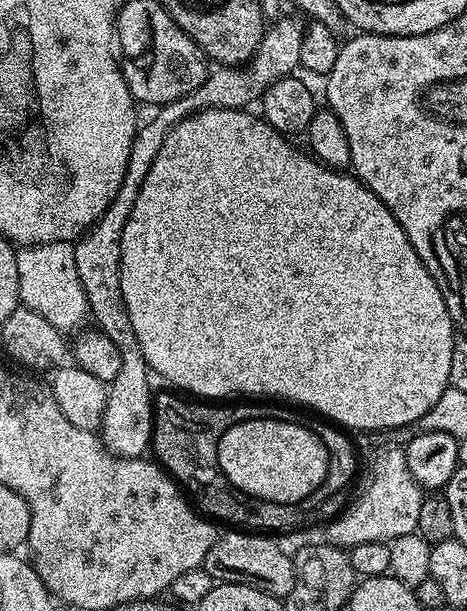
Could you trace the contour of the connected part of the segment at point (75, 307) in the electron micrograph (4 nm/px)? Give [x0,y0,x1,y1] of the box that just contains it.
[16,240,89,334]

